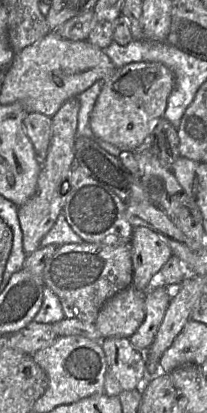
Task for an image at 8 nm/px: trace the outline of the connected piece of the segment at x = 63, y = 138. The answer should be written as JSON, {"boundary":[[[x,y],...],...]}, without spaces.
{"boundary":[[[74,97],[67,100],[52,116],[52,137],[38,177],[36,193],[25,204],[18,206],[18,218],[23,232],[23,247],[27,255],[40,248],[42,239],[62,213],[61,187],[74,165],[74,141],[77,136],[79,108],[79,100]]]}

